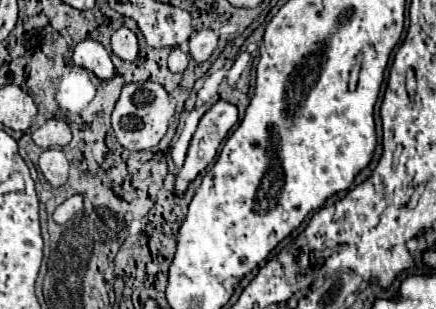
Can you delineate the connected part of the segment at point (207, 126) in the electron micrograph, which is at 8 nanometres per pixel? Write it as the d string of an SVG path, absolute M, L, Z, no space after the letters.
M219 100L199 122L197 132L191 140L185 164L177 176L175 192L183 194L189 182L207 168L207 164L215 158L219 144L227 136L227 132L237 122L237 108L225 100Z

